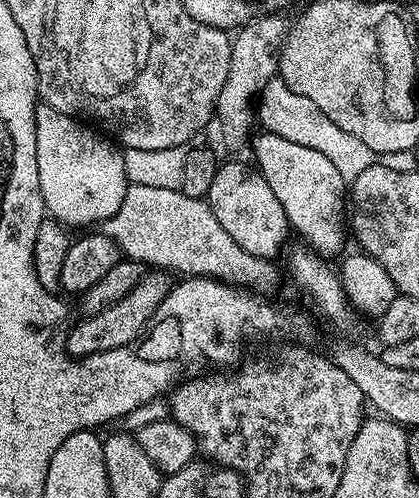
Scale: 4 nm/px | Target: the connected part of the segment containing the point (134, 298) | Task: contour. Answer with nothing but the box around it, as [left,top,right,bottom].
[65,271,171,359]

